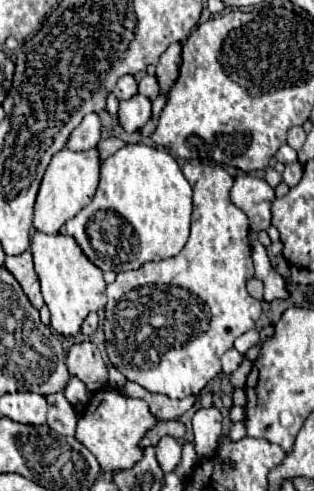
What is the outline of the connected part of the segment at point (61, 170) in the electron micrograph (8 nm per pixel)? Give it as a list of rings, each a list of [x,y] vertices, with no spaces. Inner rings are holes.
[[[61,149],[53,155],[45,177],[41,181],[37,201],[35,201],[35,217],[33,217],[33,229],[39,233],[55,235],[61,231],[61,227],[77,215],[87,203],[91,203],[95,189],[99,183],[99,155],[97,149],[93,151],[71,151],[71,149]]]

